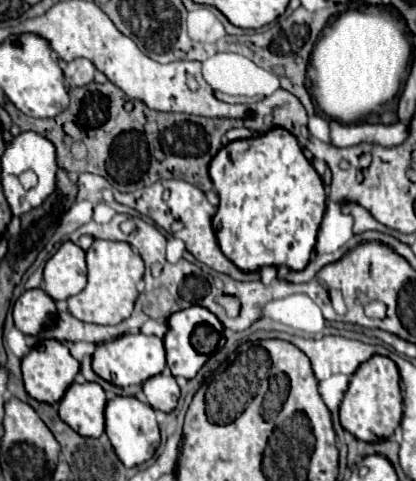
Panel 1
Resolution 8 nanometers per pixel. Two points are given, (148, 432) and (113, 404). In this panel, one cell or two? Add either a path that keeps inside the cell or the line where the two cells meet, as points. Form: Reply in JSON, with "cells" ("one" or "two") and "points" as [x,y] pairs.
{"cells":"one","points":[[145,422]]}

